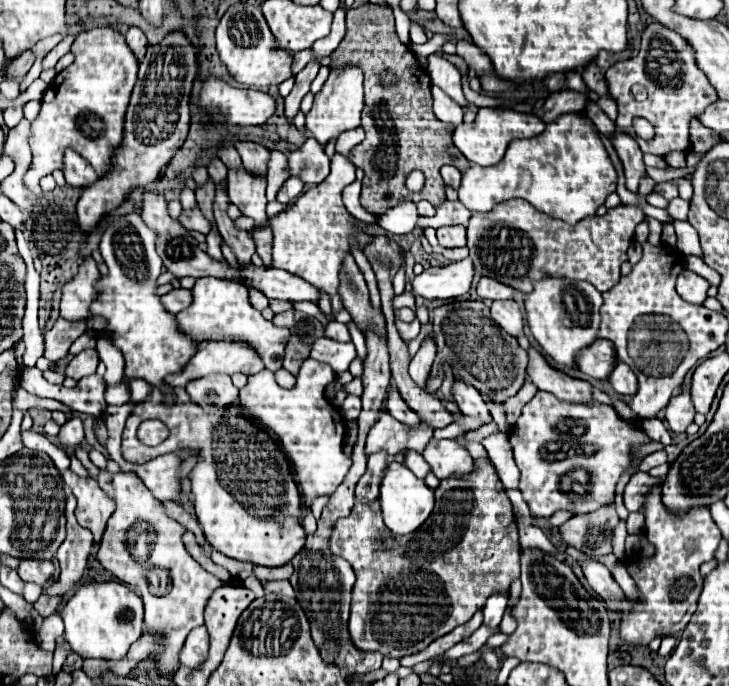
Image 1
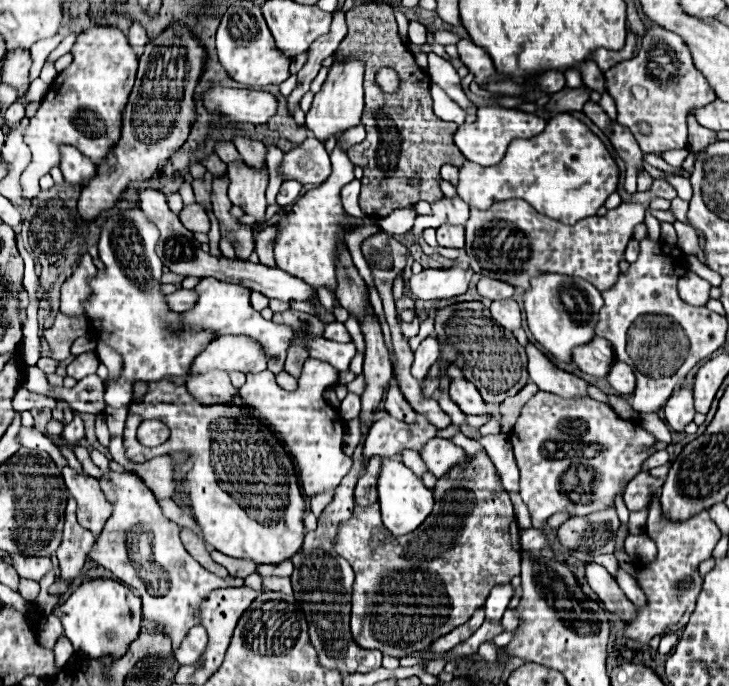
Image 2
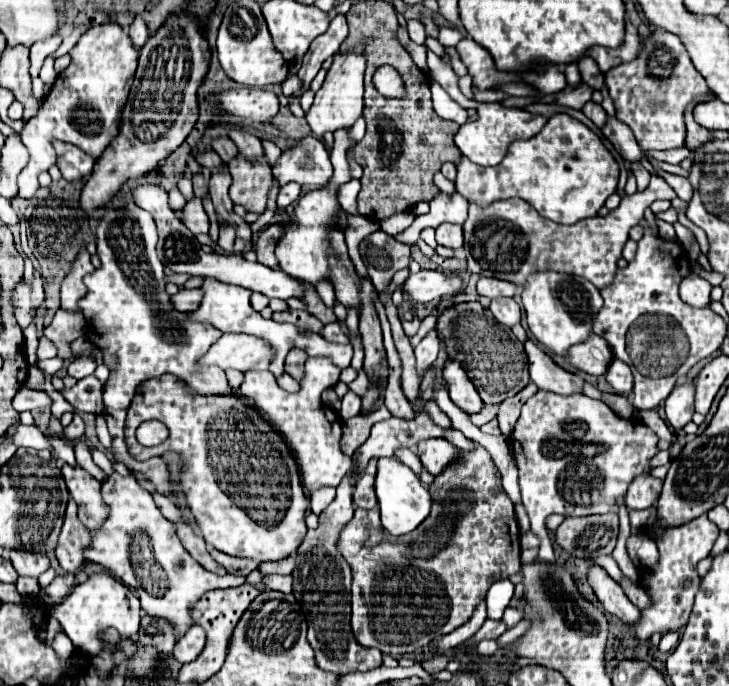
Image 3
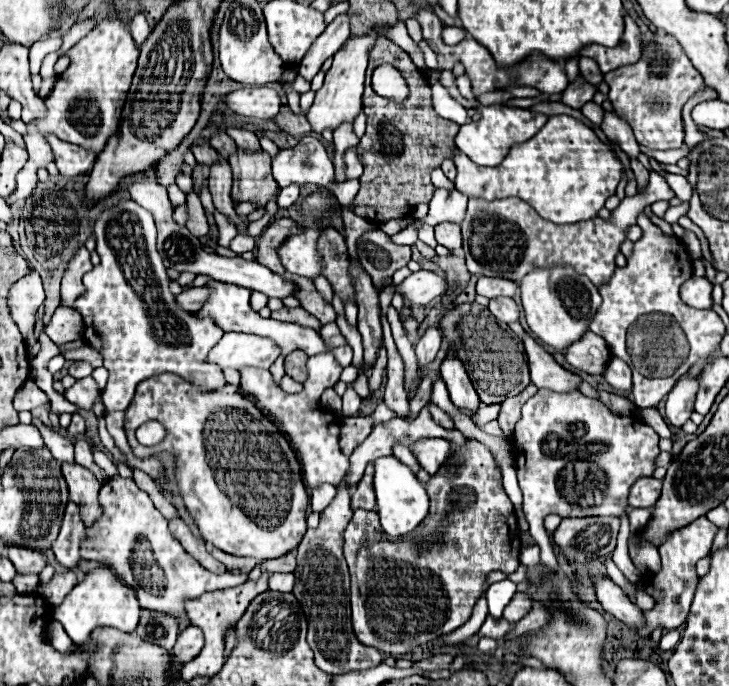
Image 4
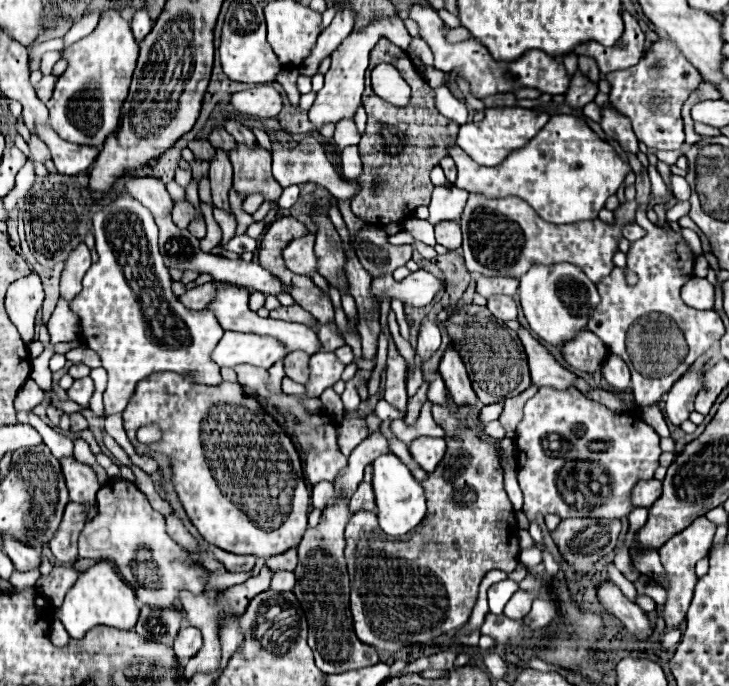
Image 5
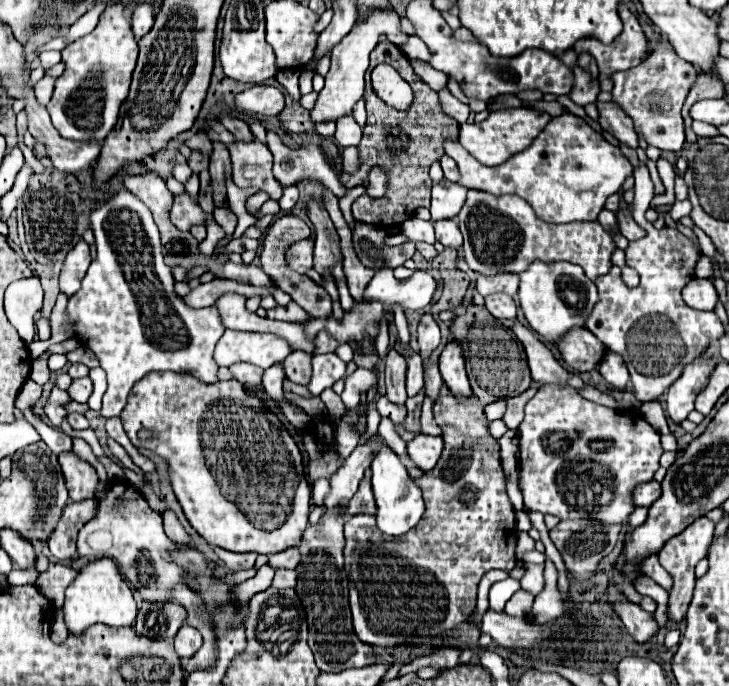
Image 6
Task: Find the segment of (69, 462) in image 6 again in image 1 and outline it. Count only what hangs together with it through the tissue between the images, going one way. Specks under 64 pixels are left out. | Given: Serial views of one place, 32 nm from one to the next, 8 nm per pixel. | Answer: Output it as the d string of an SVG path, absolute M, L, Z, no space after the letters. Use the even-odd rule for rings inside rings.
M66 470L62 478L78 500L76 518L80 526L88 528L94 534L94 544L98 544L102 538L104 526L114 512L114 502L104 494L104 490L100 490L94 478L80 478L72 470Z

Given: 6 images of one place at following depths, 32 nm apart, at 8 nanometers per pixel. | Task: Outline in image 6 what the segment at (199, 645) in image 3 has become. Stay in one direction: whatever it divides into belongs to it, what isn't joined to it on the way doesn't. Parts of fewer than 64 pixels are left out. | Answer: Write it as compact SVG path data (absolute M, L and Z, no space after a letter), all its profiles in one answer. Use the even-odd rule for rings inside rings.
M184 624L184 626L178 630L176 640L174 640L176 652L178 652L182 658L188 660L188 658L192 658L192 656L200 650L200 646L202 646L202 634L200 634L196 628Z

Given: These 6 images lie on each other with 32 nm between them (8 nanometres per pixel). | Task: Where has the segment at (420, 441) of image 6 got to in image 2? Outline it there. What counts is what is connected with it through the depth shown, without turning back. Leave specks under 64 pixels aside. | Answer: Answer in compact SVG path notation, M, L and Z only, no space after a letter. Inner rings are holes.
M432 438L432 440L428 440L420 448L420 456L422 456L428 472L432 472L436 478L444 476L456 464L462 464L462 466L468 464L466 452L462 448L458 448L458 446L454 446L446 438Z

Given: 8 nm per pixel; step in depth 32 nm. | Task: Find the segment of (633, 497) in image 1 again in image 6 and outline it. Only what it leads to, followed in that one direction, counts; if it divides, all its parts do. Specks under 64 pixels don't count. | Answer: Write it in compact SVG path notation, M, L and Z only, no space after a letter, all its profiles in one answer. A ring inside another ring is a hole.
M648 482L648 484L640 484L636 490L634 490L634 504L636 506L652 506L658 498L660 498L662 490L660 490L660 484L658 482Z

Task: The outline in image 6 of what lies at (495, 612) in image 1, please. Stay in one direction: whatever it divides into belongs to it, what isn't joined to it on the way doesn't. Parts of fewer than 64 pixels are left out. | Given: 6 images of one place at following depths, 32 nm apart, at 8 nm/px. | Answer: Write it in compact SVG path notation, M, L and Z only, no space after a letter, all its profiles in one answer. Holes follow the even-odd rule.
M506 578L502 582L496 582L490 590L490 608L492 610L504 610L504 604L518 590L520 590L520 580L516 580L516 578Z

